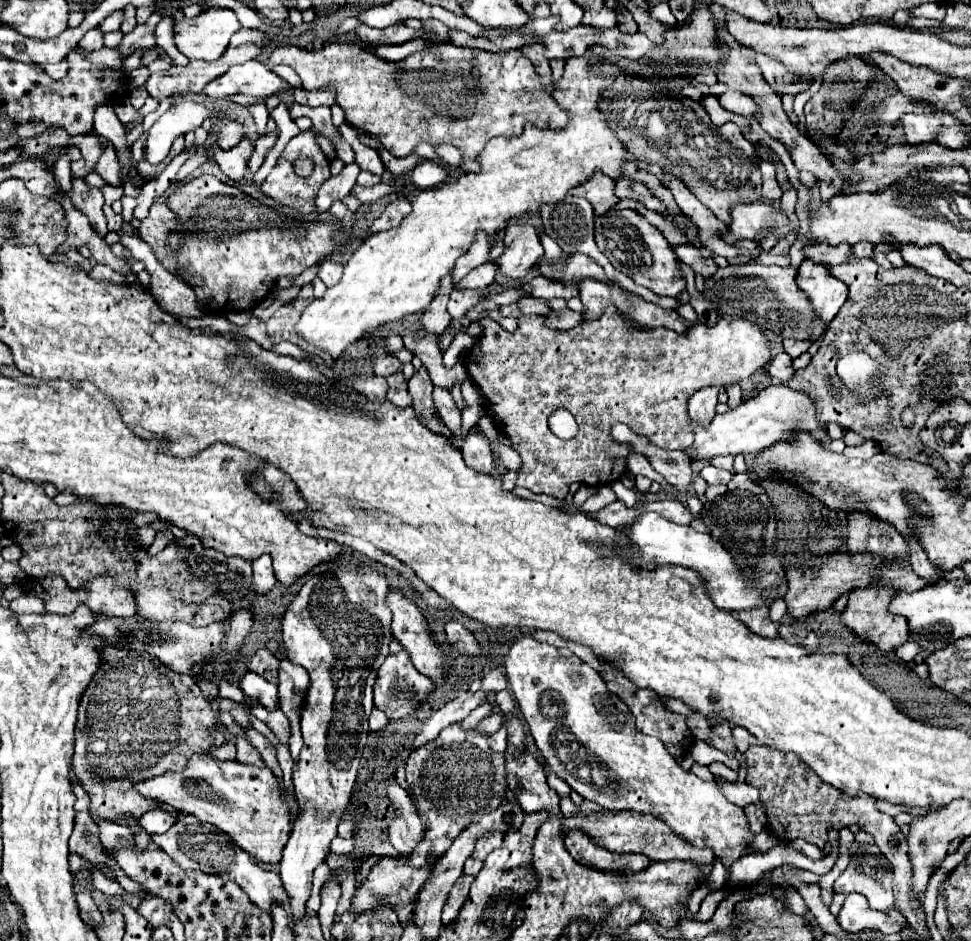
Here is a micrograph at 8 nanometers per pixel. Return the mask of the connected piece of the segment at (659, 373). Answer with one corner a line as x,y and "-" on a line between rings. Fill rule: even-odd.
516,302
500,306
500,314
518,318
516,332
506,332
490,316
480,318
482,336
466,354
464,366
486,400
486,412
496,422
498,432
512,442
512,448
522,458
516,486
560,500
566,498
568,488
574,482
598,488
616,482
626,472
624,464
632,448
612,442
610,426
624,422
634,432
648,436
652,444
660,448
684,450
684,444
692,440
688,436
688,398
702,386
728,386
748,378
772,358
774,348
774,342
770,342
766,330
746,318
720,318
714,326
694,324
688,334
676,334
666,328
628,332
628,328
620,324
620,312
614,306
608,306
598,320
582,318
582,322
570,330
548,328
544,324
544,316
522,314
-
558,408
570,410
578,422
578,434
570,440
558,438
548,428
548,418

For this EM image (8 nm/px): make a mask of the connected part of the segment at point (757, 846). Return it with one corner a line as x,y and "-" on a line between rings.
762,831
754,836
753,847
755,850
766,852
766,850
770,850
770,848
773,848
776,844
778,844
778,840
776,838
774,840
774,837
767,831

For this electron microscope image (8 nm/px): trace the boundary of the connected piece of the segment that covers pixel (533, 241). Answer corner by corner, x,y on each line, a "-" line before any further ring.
508,224
506,226
506,248
498,258
500,272
508,278
524,278
532,264
544,256
536,228
530,224

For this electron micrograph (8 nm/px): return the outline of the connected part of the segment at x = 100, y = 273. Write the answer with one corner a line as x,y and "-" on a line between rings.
94,264
88,274
90,274
90,278
100,278
100,280
110,280
110,282
116,282
116,284
124,284
124,276
114,272
112,268
108,268
104,264

